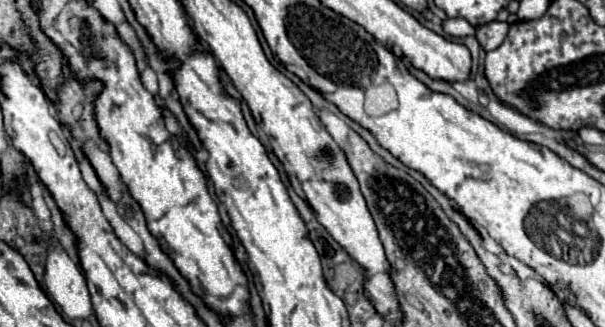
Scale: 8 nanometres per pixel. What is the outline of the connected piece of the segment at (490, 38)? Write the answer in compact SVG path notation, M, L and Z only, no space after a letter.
M492 21L476 29L476 39L484 51L492 51L498 45L502 45L502 41L506 39L506 33L508 33L508 23Z

